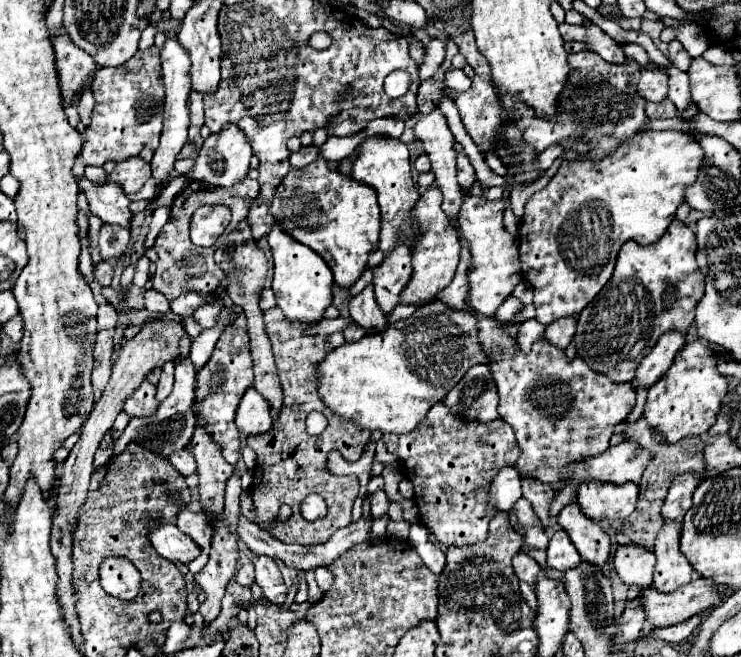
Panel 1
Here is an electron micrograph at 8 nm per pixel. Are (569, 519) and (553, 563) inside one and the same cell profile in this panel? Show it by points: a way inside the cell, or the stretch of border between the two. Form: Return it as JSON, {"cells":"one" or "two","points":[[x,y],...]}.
{"cells":"two","points":[[562,530],[568,532],[568,535],[570,536],[572,543],[576,546],[576,549],[578,550],[578,553],[580,553],[580,557],[583,560]]}

